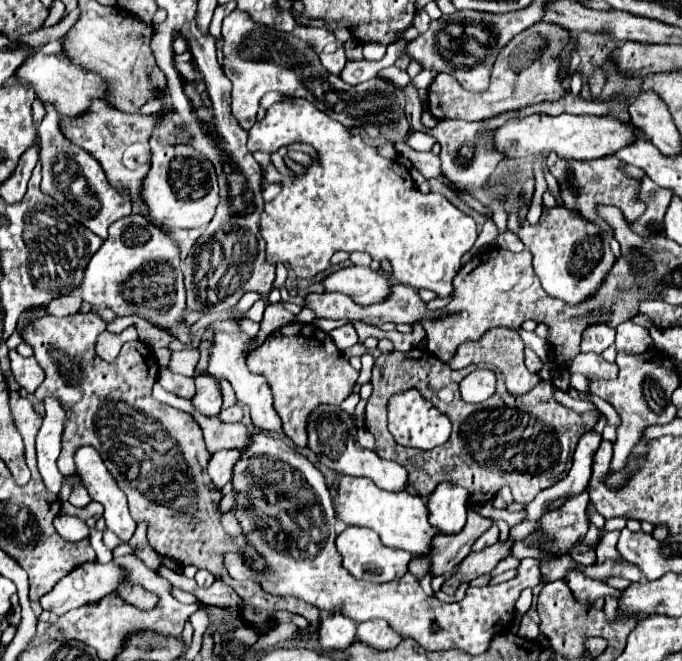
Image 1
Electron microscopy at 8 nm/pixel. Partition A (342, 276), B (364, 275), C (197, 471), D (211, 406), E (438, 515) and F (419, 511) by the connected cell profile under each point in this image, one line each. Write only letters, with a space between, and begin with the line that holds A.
A B
C
D
E
F

